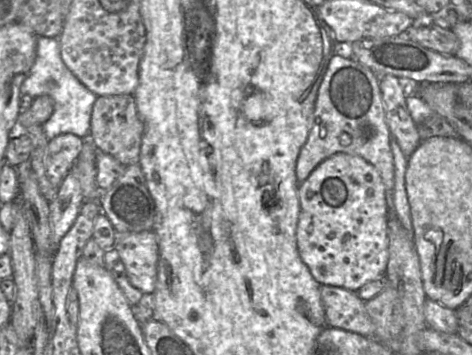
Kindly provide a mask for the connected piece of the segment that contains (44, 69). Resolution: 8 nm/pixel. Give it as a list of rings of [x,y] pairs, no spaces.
[[[38,37],[37,57],[21,86],[21,94],[28,94],[34,99],[48,95],[53,99],[54,111],[42,125],[48,140],[64,133],[75,134],[81,138],[90,137],[91,116],[97,95],[87,89],[66,67],[61,58],[58,38]]]

